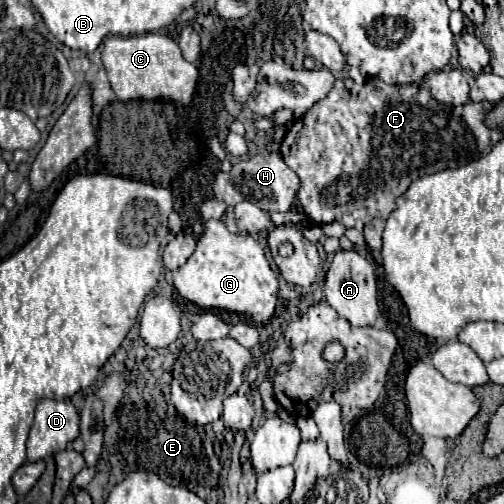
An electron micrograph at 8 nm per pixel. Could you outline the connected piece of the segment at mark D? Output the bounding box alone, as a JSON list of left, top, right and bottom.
[26,400,80,462]

